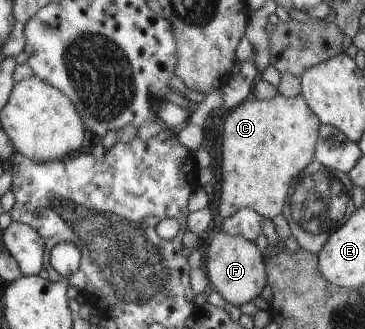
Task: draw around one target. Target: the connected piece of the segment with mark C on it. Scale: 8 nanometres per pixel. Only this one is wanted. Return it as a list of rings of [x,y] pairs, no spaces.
[[[277,93],[268,100],[247,97],[234,107],[223,123],[217,213],[226,218],[241,208],[249,208],[270,220],[279,214],[291,179],[311,163],[320,124],[300,95],[287,99]]]

